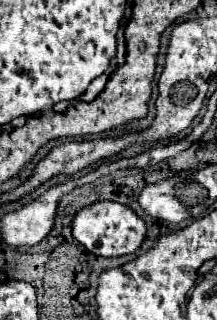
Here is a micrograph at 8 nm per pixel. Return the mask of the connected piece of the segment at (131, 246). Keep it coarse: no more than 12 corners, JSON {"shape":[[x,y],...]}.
{"shape":[[96,202],[72,236],[104,258],[136,252],[146,222],[124,204]]}

